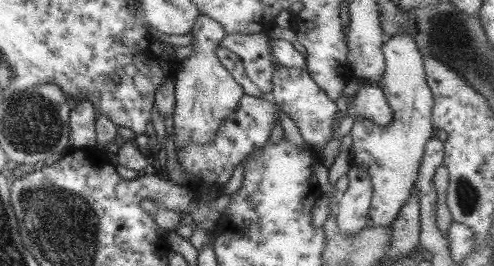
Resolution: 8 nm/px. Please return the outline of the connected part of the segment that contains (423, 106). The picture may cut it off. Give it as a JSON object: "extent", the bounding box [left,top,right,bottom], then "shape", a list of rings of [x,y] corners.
{"extent":[352,34,435,227],"shape":[[[409,34],[393,36],[383,45],[384,74],[378,85],[384,91],[392,109],[392,122],[378,126],[370,120],[356,119],[352,135],[352,164],[366,169],[372,182],[372,202],[368,210],[368,224],[390,227],[400,209],[412,195],[426,142],[435,134],[432,122],[433,92],[426,82],[425,66],[417,42]]]}

